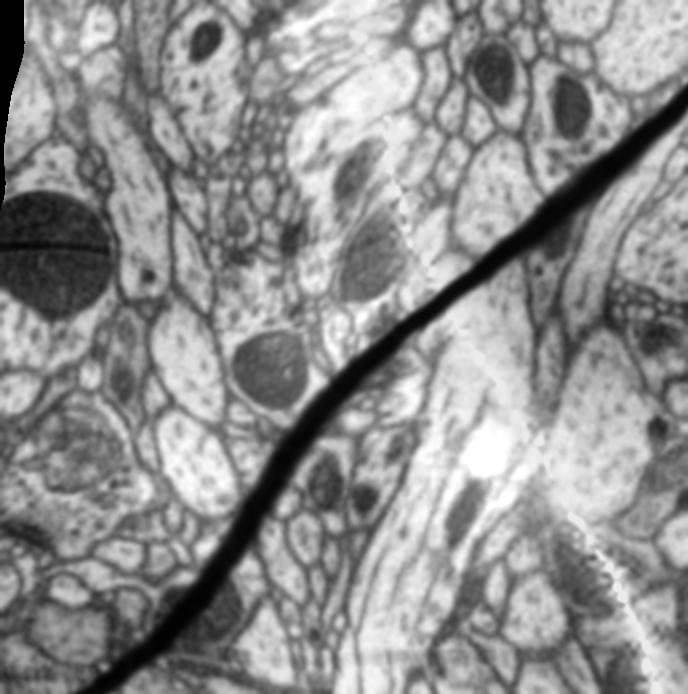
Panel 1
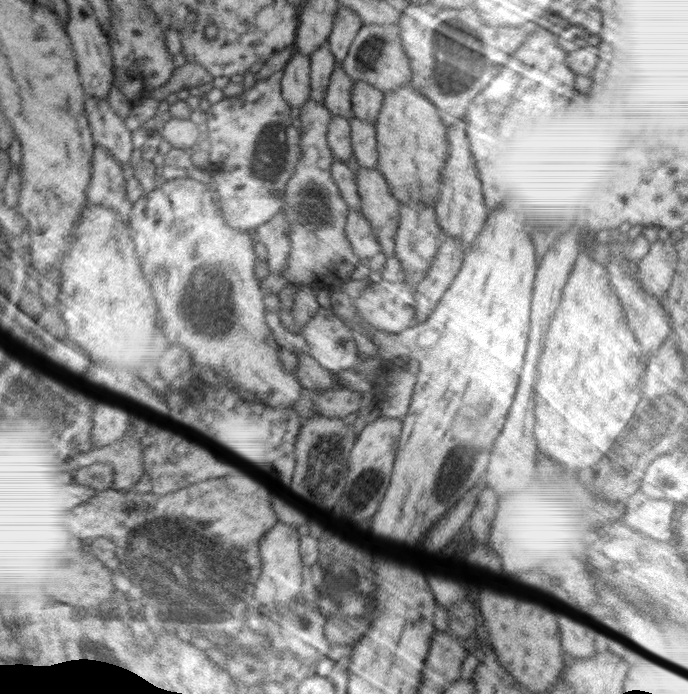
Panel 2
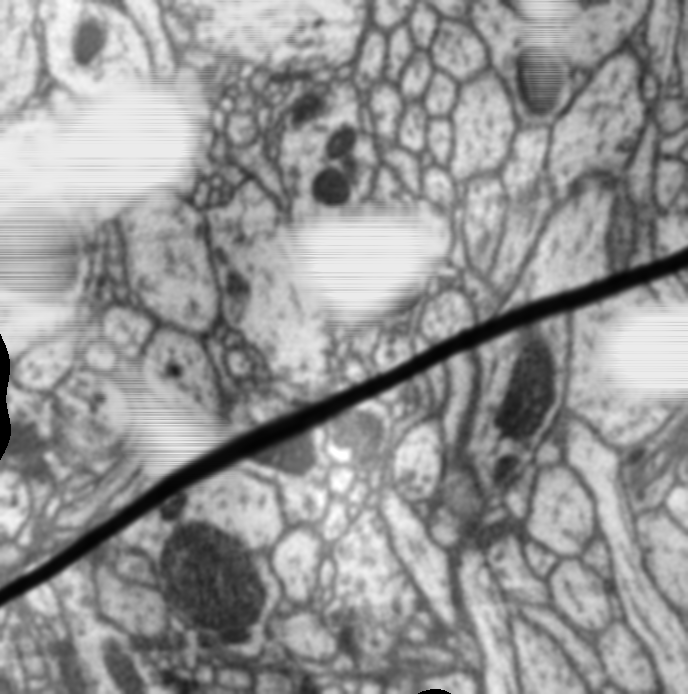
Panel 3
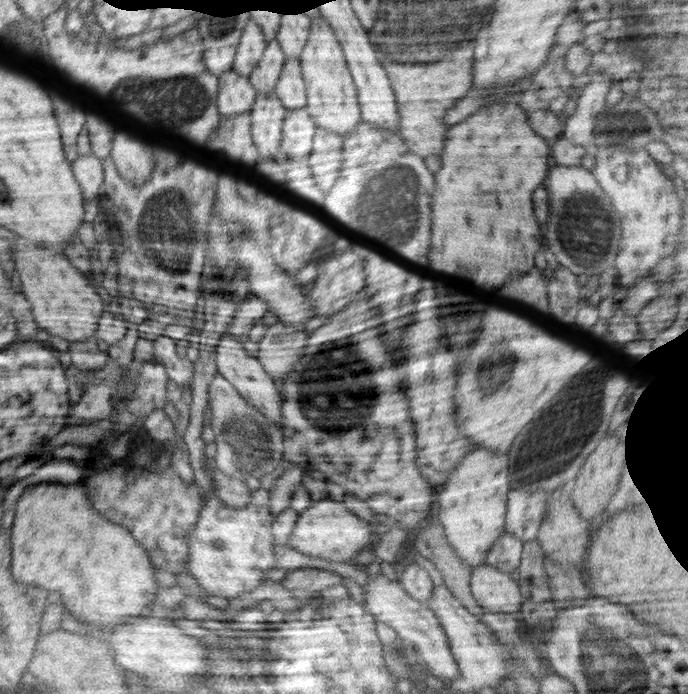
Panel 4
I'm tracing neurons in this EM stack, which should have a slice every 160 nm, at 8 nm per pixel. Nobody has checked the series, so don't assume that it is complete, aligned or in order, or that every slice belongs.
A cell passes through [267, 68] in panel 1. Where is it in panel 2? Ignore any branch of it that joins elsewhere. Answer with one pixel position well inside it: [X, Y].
[193, 75]

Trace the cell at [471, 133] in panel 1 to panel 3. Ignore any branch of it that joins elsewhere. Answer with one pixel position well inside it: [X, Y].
[442, 95]

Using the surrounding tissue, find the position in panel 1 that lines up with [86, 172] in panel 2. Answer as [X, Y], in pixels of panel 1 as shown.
[163, 212]

